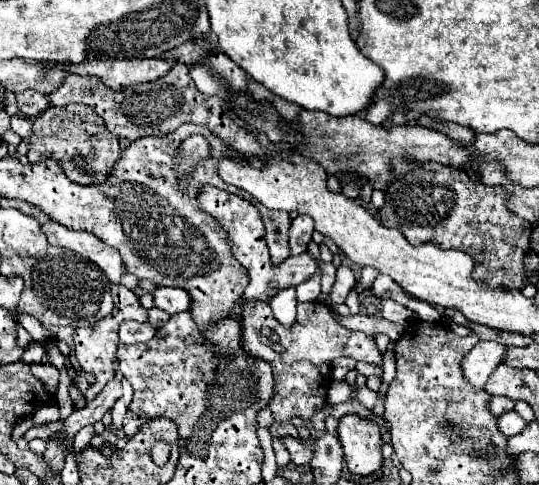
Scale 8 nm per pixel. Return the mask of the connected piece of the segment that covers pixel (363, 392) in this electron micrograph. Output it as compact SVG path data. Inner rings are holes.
M363 386L363 388L355 388L357 392L355 392L355 396L353 398L357 398L363 406L367 406L367 408L373 408L375 406L375 402L377 400L381 400L381 394L379 392L373 392L373 390L369 390L367 386Z

